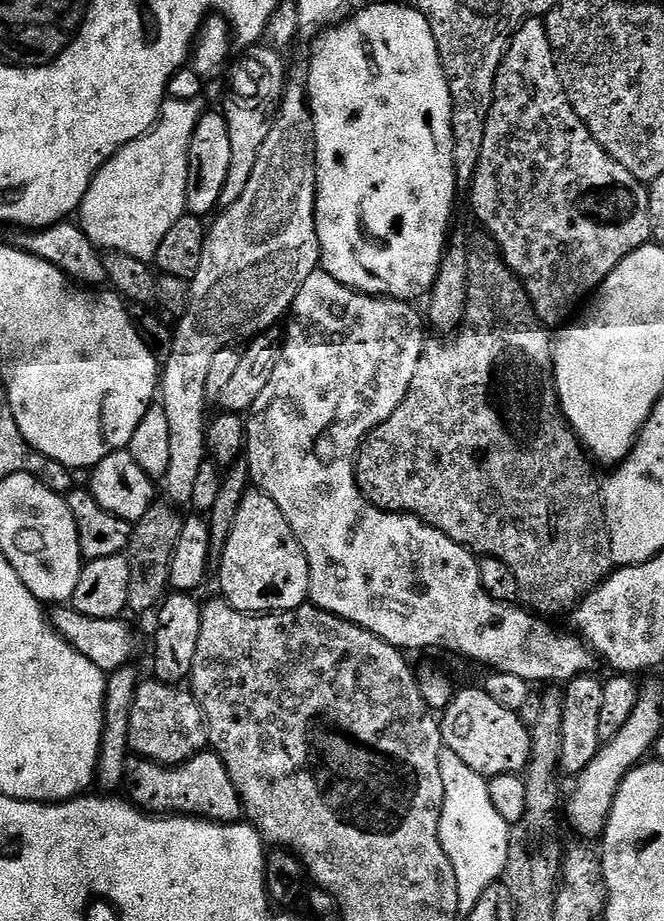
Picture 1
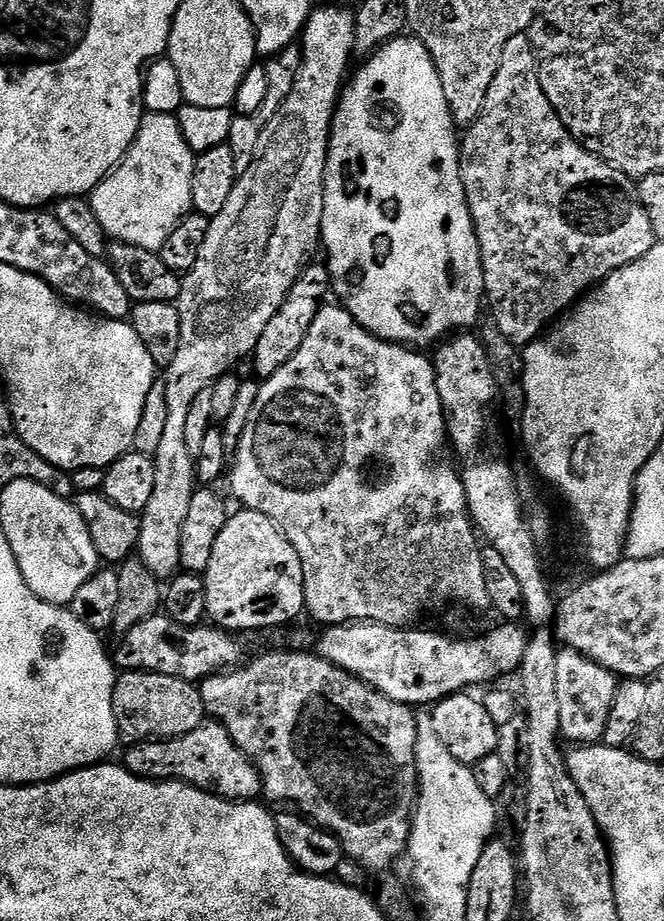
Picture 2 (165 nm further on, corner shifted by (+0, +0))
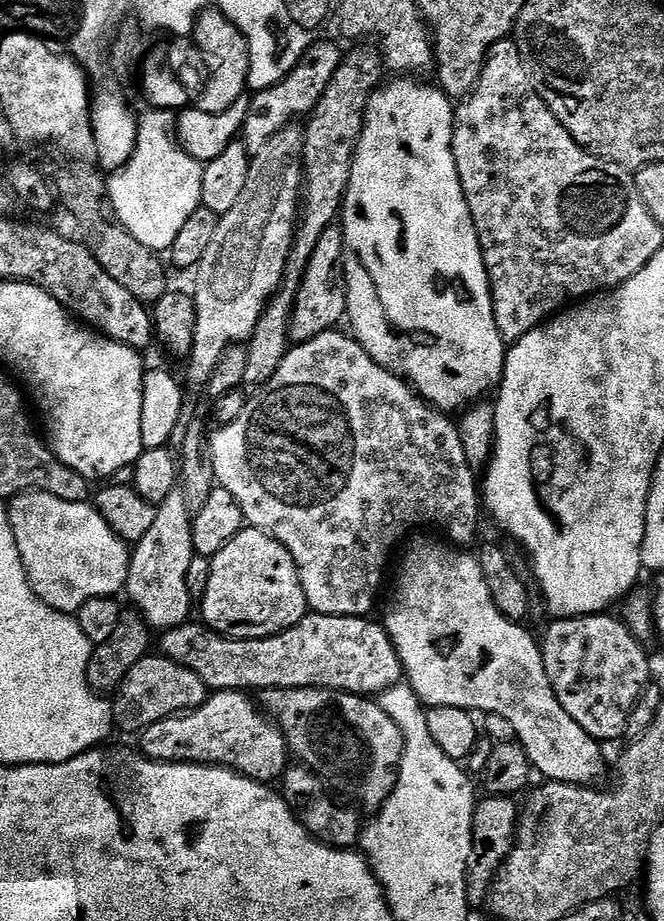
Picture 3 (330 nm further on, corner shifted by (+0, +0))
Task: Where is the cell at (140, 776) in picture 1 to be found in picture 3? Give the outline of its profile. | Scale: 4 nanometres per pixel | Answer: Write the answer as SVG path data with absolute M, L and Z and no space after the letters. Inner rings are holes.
M213 691L206 703L195 708L193 712L171 716L169 720L162 722L154 722L154 726L145 728L139 733L138 740L140 740L139 751L150 760L158 760L165 764L210 764L230 768L241 776L269 786L279 781L284 775L284 769L290 764L290 753L288 744L284 741L284 733L246 692Z

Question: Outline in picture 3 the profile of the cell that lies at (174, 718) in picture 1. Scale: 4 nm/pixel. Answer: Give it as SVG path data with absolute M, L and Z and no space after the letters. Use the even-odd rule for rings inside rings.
M149 654L143 656L135 666L122 678L114 695L111 697L112 722L117 729L124 732L139 734L145 728L154 726L154 722L169 720L171 716L179 716L186 712L193 712L208 700L210 690L194 670L186 670L186 666L178 666L163 654Z

